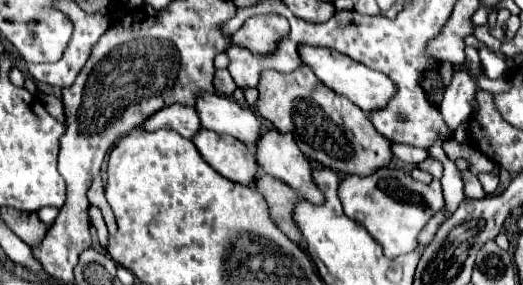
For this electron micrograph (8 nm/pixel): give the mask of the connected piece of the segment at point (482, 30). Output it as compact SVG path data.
M483 25L483 27L477 27L475 29L475 33L473 33L483 45L487 45L489 49L493 49L493 51L499 51L499 47L501 47L501 41L497 41L491 33L489 33L489 27L487 25Z

